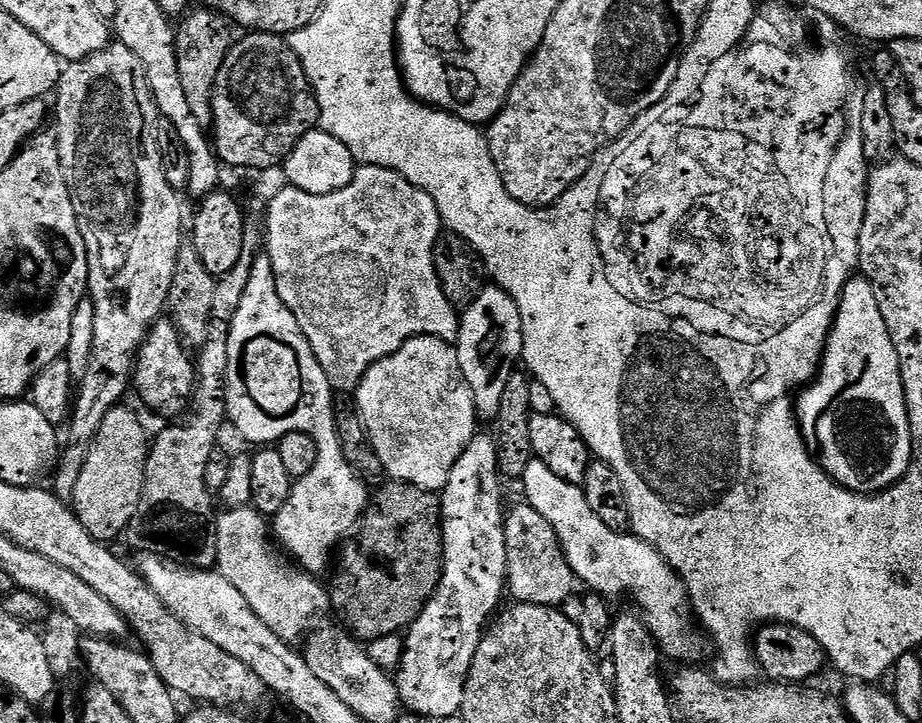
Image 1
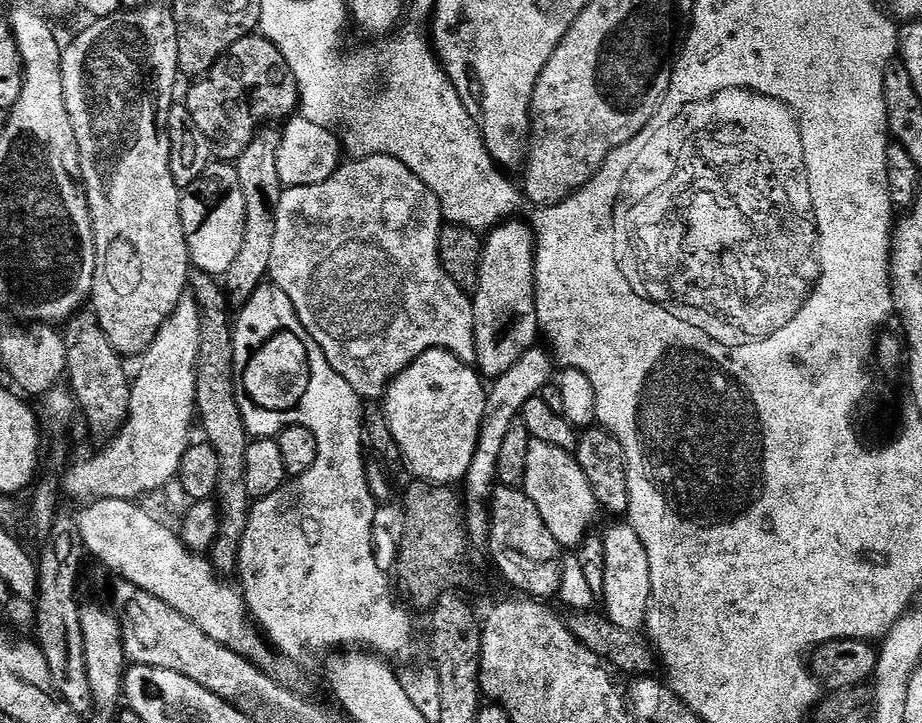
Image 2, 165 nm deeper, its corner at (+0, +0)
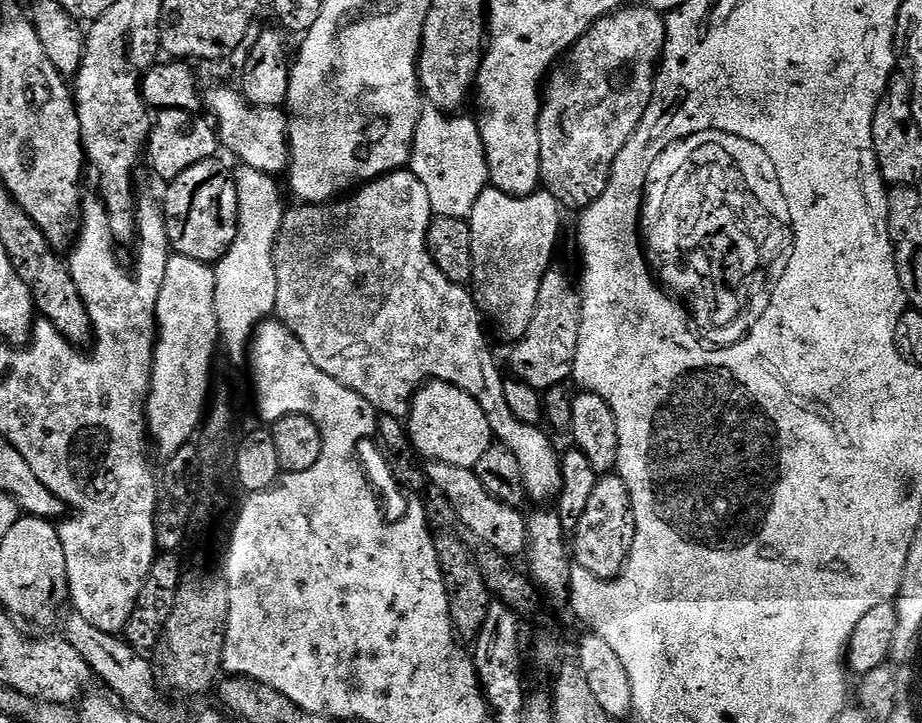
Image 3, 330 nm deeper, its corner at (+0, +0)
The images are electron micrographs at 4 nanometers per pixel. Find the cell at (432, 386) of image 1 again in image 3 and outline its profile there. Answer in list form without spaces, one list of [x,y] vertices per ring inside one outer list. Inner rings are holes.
[[[430,380],[416,389],[406,417],[412,447],[425,461],[450,462],[450,466],[475,469],[478,458],[494,442],[488,415],[458,386],[441,380]]]

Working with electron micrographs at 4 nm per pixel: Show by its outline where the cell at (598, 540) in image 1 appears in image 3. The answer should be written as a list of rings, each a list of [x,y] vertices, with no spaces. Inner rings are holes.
[[[401,170],[369,180],[343,198],[295,206],[285,211],[273,250],[277,272],[274,316],[306,346],[310,362],[386,416],[407,417],[416,389],[430,380],[458,386],[482,406],[493,437],[518,458],[525,493],[536,500],[559,497],[561,453],[552,445],[552,436],[543,427],[514,418],[504,397],[505,377],[500,376],[495,358],[488,353],[485,325],[473,293],[465,285],[450,282],[430,258],[426,234],[434,213],[426,186],[410,170]]]

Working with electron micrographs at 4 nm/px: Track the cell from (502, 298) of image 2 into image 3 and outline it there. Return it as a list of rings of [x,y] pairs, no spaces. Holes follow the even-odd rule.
[[[494,187],[485,188],[474,202],[470,217],[472,235],[472,253],[474,270],[472,271],[471,291],[477,308],[486,317],[487,323],[508,343],[515,345],[526,334],[530,322],[534,319],[534,302],[538,302],[538,286],[542,278],[553,267],[552,255],[556,252],[556,243],[560,240],[560,212],[562,206],[549,192],[537,190],[529,196],[511,196]]]

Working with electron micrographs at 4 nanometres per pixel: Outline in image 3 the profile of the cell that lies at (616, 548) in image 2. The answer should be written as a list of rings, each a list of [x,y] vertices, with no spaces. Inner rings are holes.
[[[619,474],[599,477],[586,501],[586,508],[570,532],[570,556],[577,569],[603,580],[615,580],[625,566],[636,533],[630,490]]]

